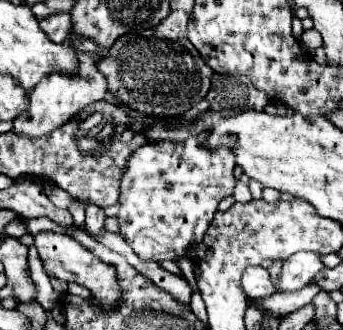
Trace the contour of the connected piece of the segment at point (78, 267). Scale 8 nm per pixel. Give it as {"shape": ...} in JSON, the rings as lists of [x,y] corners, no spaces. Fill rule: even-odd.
{"shape":[[[40,231],[38,235],[34,235],[34,245],[40,253],[40,259],[42,259],[42,265],[44,265],[44,271],[48,277],[56,277],[58,281],[64,281],[64,283],[78,283],[78,285],[90,289],[92,299],[104,309],[112,309],[122,303],[116,269],[112,265],[100,261],[96,255],[88,253],[88,249],[84,249],[84,245],[80,245],[76,239],[72,239],[72,235],[56,233],[56,231]]]}

